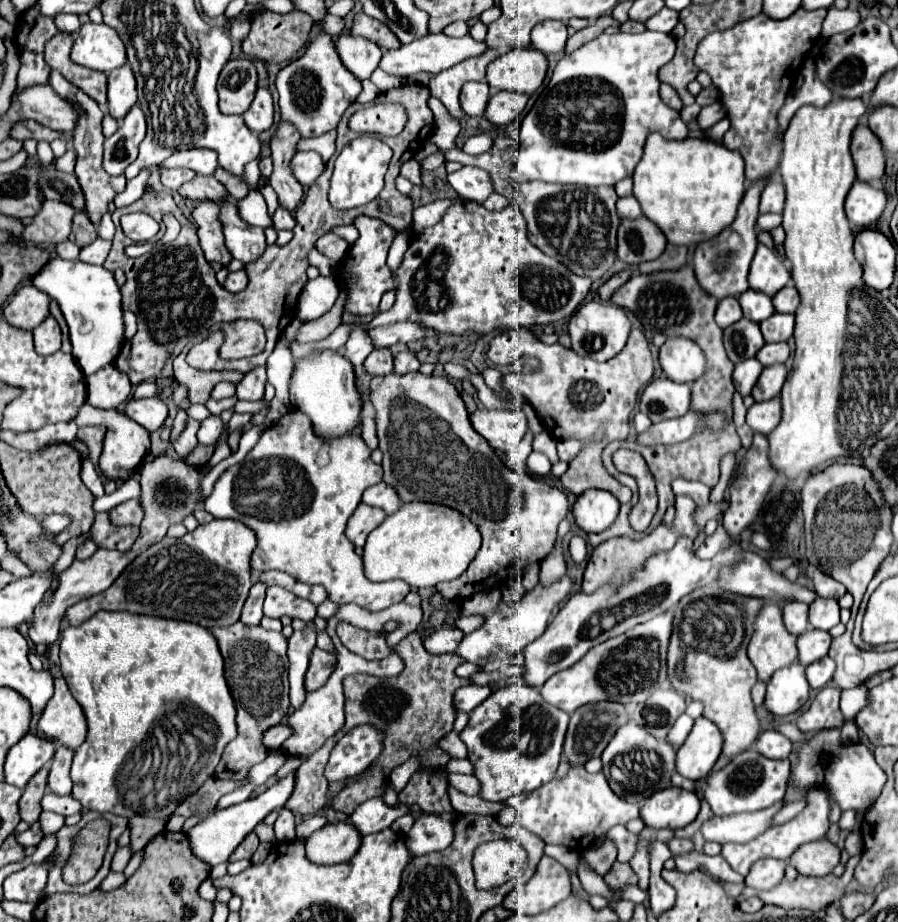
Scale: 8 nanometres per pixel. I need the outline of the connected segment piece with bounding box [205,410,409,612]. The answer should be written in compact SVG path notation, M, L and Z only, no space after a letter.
M291 410L277 426L263 432L243 462L227 468L219 476L213 494L205 502L205 510L215 518L239 520L255 532L257 548L251 556L251 570L281 570L305 584L321 584L327 590L329 600L337 604L353 602L369 612L377 612L401 602L407 596L409 586L401 580L371 582L363 572L363 558L355 554L353 542L345 536L345 526L361 502L361 494L369 486L379 484L381 478L383 470L371 460L371 452L359 434L345 436L345 440L321 440L319 436L313 436L309 418L303 412Z

